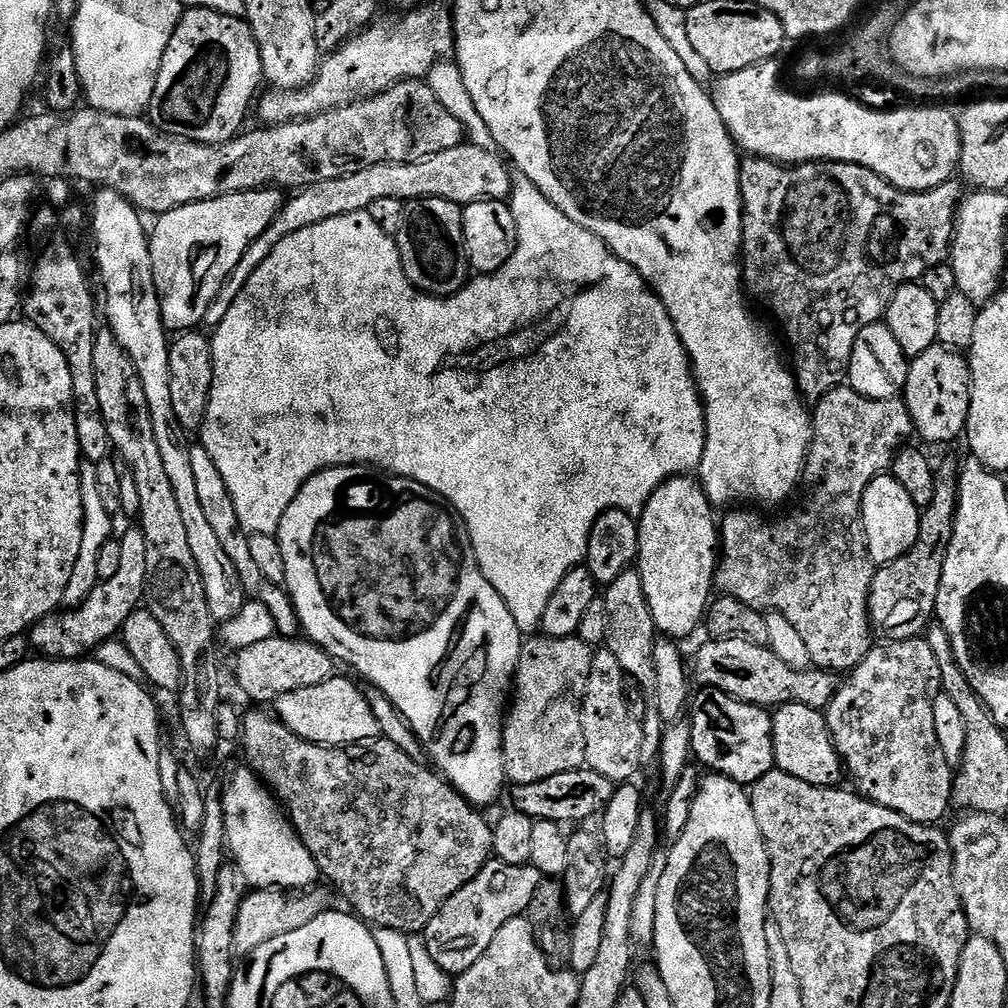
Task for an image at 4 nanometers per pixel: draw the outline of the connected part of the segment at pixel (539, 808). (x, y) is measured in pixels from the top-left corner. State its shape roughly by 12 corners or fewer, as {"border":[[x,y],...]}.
{"border":[[585,766],[517,784],[511,807],[569,826],[603,813],[617,785]]}

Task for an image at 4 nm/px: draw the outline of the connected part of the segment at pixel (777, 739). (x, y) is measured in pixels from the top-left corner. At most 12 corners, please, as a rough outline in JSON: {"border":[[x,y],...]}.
{"border":[[782,704],[775,767],[831,788],[842,765],[825,713]]}

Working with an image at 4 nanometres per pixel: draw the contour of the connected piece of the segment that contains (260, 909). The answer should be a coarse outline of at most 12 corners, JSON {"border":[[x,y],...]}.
{"border":[[257,888],[245,896],[236,955],[302,930],[326,910],[317,890]]}

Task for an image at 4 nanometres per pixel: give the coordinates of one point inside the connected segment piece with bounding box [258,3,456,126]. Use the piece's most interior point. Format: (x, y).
(382, 55)

